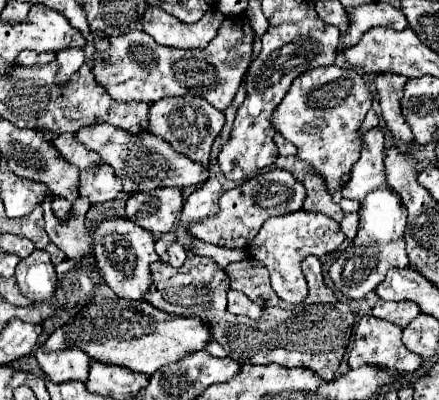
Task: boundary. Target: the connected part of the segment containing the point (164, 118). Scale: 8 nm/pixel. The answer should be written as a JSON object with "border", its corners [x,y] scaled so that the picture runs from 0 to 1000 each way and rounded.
{"border":[[[378,243],[364,253],[342,258],[342,318],[337,328],[364,338],[383,353],[401,378],[419,383],[437,403],[460,418],[474,418],[478,403],[478,368],[510,313],[510,283],[478,268],[469,248],[433,248],[433,243]]]}

